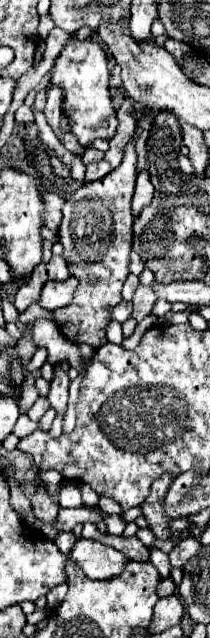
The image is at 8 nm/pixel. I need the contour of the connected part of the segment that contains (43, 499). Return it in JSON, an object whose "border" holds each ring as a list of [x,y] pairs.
{"border":[[[42,483],[40,489],[36,489],[36,493],[32,493],[32,509],[34,509],[34,515],[38,519],[44,521],[42,525],[42,533],[54,541],[54,537],[58,535],[58,529],[54,529],[54,523],[56,523],[56,515],[58,515],[58,493],[56,495],[50,495],[46,485]]]}

